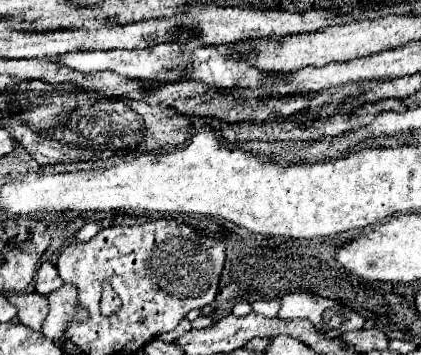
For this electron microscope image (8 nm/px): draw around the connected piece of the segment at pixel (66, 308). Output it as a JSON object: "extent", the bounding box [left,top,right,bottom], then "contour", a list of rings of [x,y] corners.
{"extent":[42,283,84,339],"contour":[[[66,283],[60,289],[52,291],[48,295],[50,301],[50,313],[48,319],[44,321],[42,333],[48,339],[64,339],[64,327],[68,327],[68,323],[72,321],[84,321],[84,319],[74,319],[78,315],[78,291],[74,285]]]}

